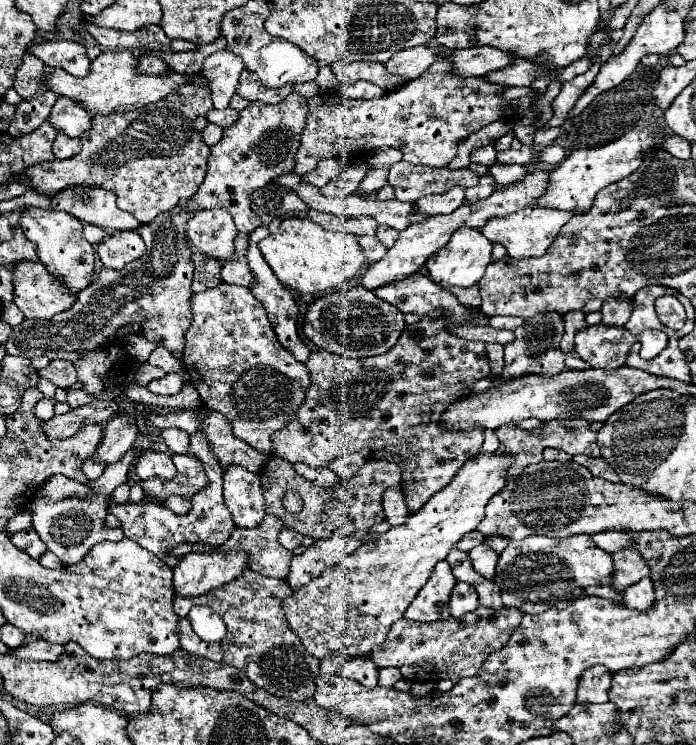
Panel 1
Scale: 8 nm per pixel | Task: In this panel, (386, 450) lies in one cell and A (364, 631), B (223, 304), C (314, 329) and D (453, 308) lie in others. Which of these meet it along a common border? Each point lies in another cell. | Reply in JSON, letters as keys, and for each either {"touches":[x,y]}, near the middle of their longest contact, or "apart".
{"A":{"touches":[446,484]},"B":{"touches":[296,410]},"C":{"touches":[368,356]},"D":{"touches":[436,316]}}

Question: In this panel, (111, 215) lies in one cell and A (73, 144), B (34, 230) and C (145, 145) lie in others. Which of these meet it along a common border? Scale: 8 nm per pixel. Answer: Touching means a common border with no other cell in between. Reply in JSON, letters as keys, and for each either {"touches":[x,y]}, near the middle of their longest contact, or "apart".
{"A":"apart","B":{"touches":[67,213]},"C":{"touches":[106,189]}}

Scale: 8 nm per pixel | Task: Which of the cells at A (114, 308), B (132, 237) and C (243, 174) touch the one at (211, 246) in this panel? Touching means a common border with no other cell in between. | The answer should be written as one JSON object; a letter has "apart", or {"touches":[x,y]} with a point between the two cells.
{"A":{"touches":[186,234]},"B":"apart","C":{"touches":[223,210]}}

